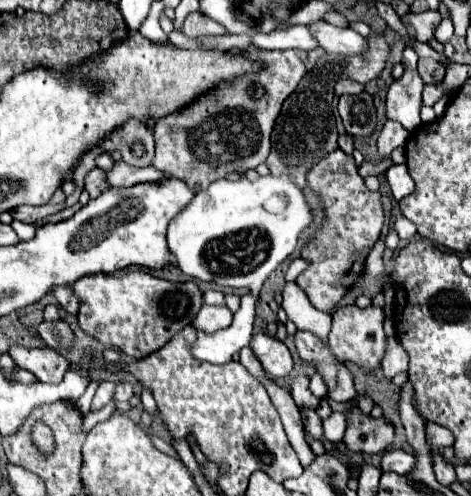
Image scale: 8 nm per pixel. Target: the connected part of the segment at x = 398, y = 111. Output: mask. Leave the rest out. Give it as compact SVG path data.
M402 18L402 24L408 30L410 42L406 44L406 50L402 56L404 74L390 84L388 94L386 94L386 116L388 120L400 122L408 132L414 132L422 124L420 106L422 106L424 82L420 84L420 74L416 70L418 54L412 48L412 44L416 42L416 32L408 24L408 20Z

